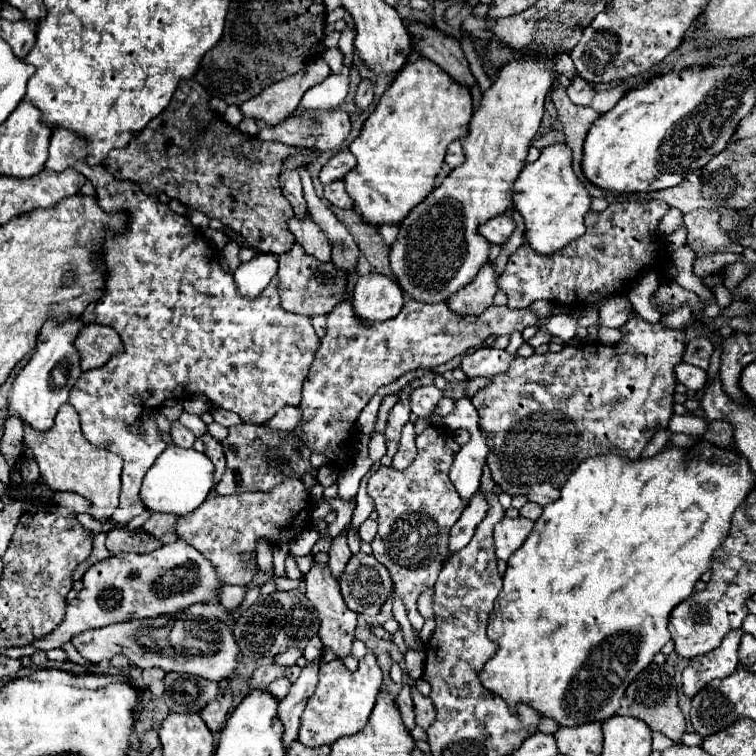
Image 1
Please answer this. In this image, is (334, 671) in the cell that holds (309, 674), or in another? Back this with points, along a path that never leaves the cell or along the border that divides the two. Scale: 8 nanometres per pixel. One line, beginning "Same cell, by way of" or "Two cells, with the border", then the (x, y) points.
Two cells, with the border (297, 740), (302, 713), (308, 704), (308, 699), (314, 694), (315, 688), (318, 686), (320, 665), (322, 663)

